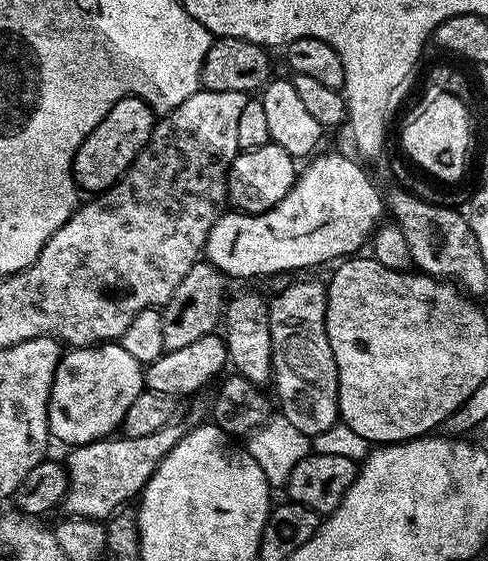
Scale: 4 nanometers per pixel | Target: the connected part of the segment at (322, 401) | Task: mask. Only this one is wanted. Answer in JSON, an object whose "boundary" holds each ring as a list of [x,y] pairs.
{"boundary":[[[298,282],[281,292],[280,298],[272,298],[272,365],[274,367],[274,387],[280,397],[282,416],[290,420],[302,433],[314,436],[326,432],[326,428],[337,425],[340,411],[340,377],[328,338],[329,294],[325,283]]]}

